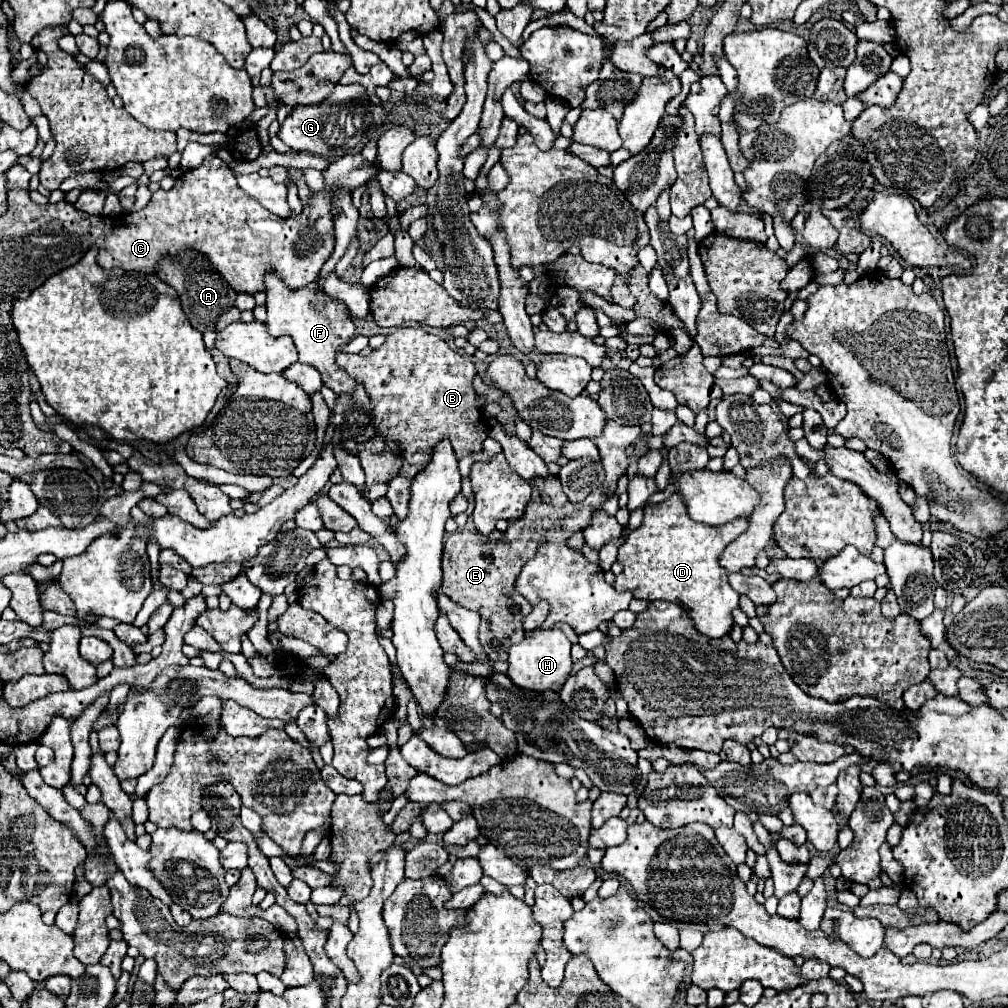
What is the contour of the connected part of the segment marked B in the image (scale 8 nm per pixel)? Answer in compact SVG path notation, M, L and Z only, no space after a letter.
M401 327L393 335L387 337L387 341L375 349L369 357L353 355L339 351L337 353L337 367L341 367L345 373L349 373L359 385L365 387L369 393L371 405L373 405L373 427L375 437L385 437L385 449L393 451L397 457L401 457L403 465L397 477L389 481L387 499L395 509L395 515L403 519L407 515L407 497L409 497L409 485L425 465L429 465L435 445L443 439L449 439L457 459L463 459L471 453L483 451L483 441L489 437L489 421L481 407L477 407L477 393L473 389L473 379L477 375L475 363L469 361L469 357L463 357L455 353L445 339L439 335L427 333L421 327Z

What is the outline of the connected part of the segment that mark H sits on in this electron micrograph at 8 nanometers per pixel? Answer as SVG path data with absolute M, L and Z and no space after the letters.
M541 629L533 637L525 637L521 643L509 649L509 679L529 691L559 691L571 673L571 641L559 629Z

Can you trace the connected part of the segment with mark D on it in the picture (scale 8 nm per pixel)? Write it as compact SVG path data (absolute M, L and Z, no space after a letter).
M673 493L669 499L665 499L661 503L647 505L643 509L643 513L645 513L645 517L643 517L641 527L633 529L629 533L627 541L619 547L617 561L623 565L623 573L617 575L615 589L617 591L631 591L635 599L645 599L645 601L663 599L663 601L679 603L681 607L687 609L697 631L701 631L703 635L707 635L711 639L727 635L733 627L731 613L733 613L733 609L739 607L739 595L729 585L729 571L719 565L719 557L721 557L721 551L747 529L749 519L737 519L737 521L725 523L721 527L709 527L703 523L695 523L687 515L685 501L679 493Z

